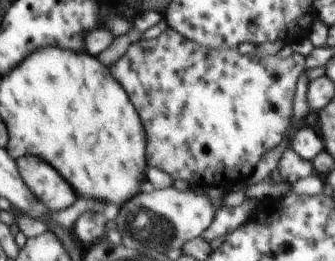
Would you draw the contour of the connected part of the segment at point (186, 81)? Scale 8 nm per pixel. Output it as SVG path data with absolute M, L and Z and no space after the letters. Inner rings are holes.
M167 28L156 39L140 40L130 45L130 48L124 53L124 56L114 63L110 68L112 76L120 83L120 86L126 91L130 102L134 105L138 116L140 117L145 137L146 145L146 162L149 167L159 168L161 171L168 173L173 180L184 180L190 184L200 186L219 186L223 191L234 190L239 186L246 186L250 182L252 173L255 171L260 159L275 149L287 135L292 131L293 119L293 100L295 99L298 79L303 75L306 69L306 59L297 52L292 53L287 59L282 59L278 55L266 55L258 57L254 53L241 55L238 49L211 49L199 44L193 43L192 40L182 38L176 31Z

